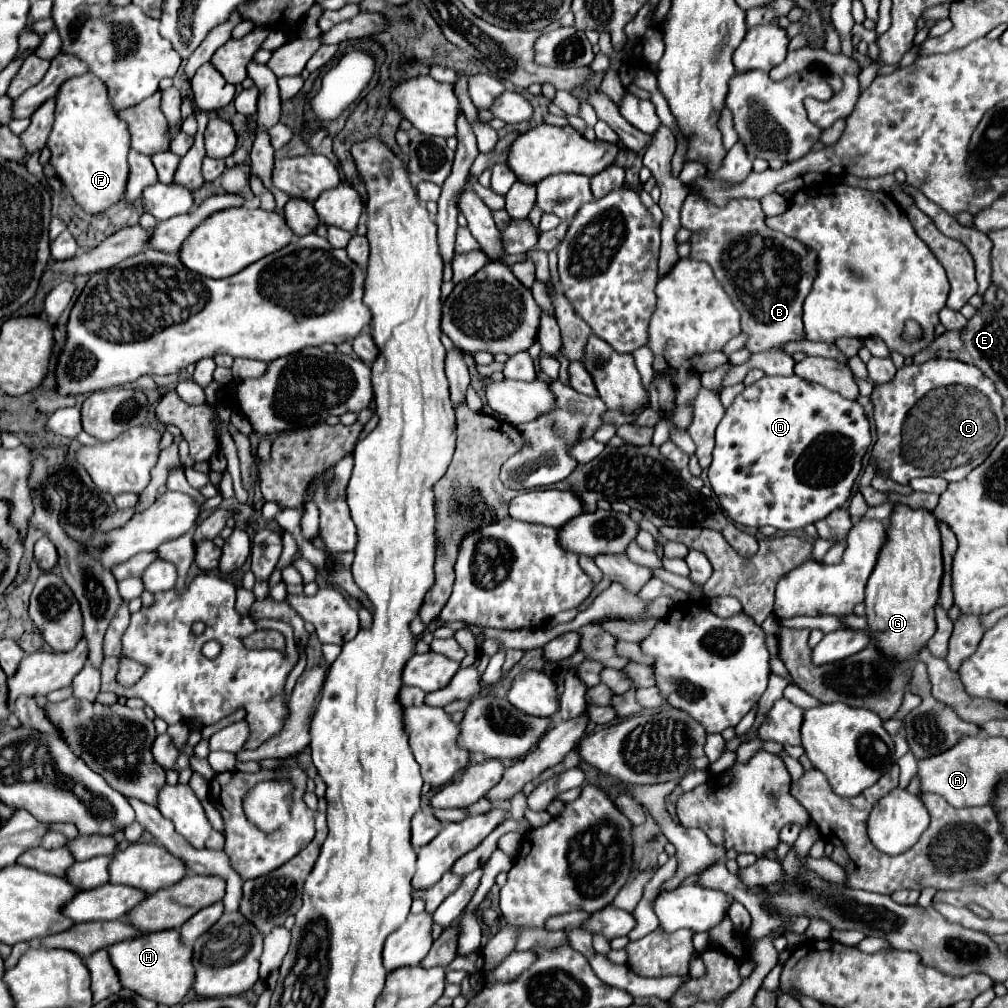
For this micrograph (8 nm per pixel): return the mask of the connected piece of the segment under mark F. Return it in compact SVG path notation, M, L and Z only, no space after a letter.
M86 73L62 85L56 95L56 121L46 145L52 151L50 163L58 179L90 215L122 201L128 181L126 155L130 151L130 133L128 125L114 113L108 89L98 77Z

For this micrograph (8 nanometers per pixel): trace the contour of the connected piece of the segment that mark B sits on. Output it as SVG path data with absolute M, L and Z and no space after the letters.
M688 195L682 205L682 227L692 229L690 257L712 265L716 279L732 297L742 315L742 331L750 335L746 347L752 353L770 347L802 341L802 303L816 279L816 253L800 241L772 231L764 223L766 215L756 199L732 199L726 207L716 207L702 197Z

